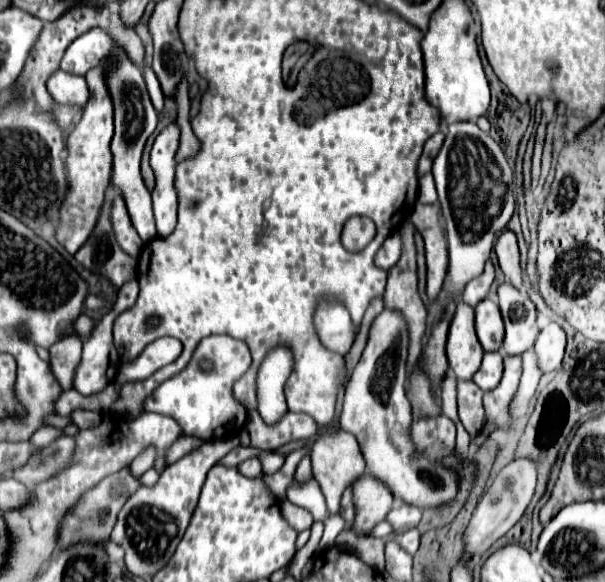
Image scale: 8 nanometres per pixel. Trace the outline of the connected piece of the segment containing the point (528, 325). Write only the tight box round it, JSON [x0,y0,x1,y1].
[499,284,537,356]

